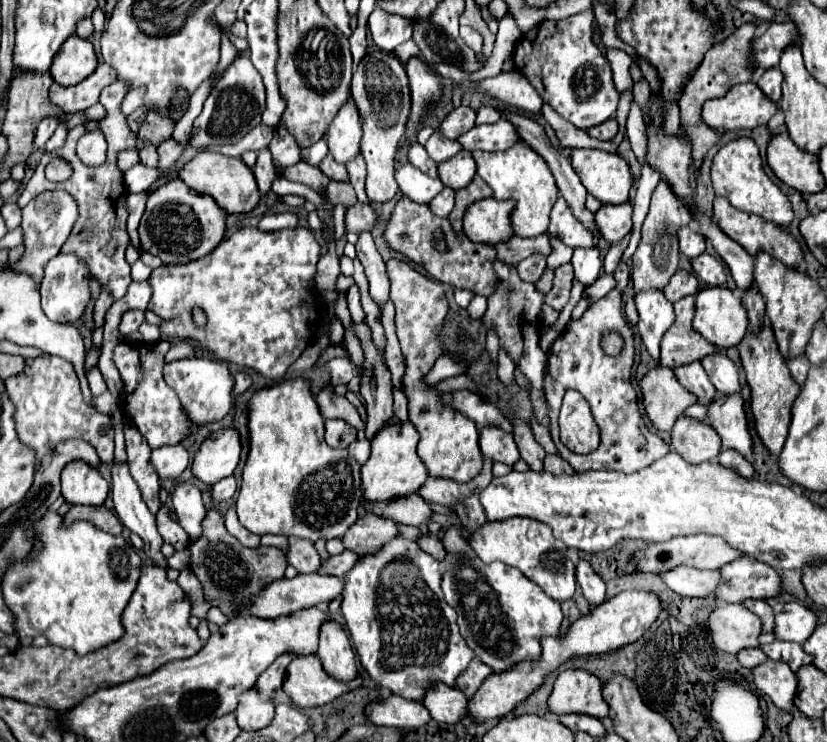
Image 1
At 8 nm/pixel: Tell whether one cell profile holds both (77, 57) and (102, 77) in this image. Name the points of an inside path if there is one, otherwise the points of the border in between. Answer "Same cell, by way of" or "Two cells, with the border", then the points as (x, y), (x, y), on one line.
Two cells, with the border (55, 82), (64, 87), (77, 85), (84, 81), (86, 77), (89, 77), (97, 69), (97, 64), (99, 64)

